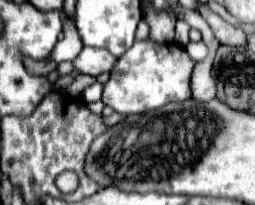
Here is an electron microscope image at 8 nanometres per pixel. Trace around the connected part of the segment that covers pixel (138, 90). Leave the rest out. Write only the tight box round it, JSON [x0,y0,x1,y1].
[102,40,194,114]

